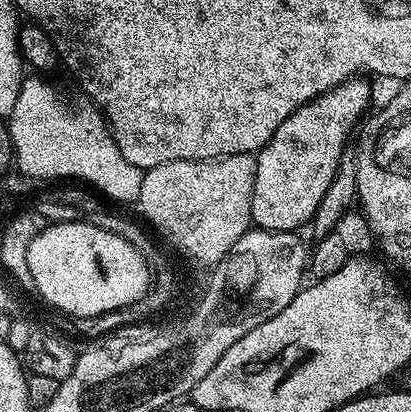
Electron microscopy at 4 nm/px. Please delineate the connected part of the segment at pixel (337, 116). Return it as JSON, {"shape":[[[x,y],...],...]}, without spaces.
{"shape":[[[364,78],[343,80],[329,92],[323,92],[294,110],[290,118],[286,118],[286,122],[282,122],[282,126],[274,130],[267,146],[260,149],[256,156],[256,177],[252,195],[252,222],[255,227],[265,228],[268,232],[296,232],[303,224],[305,227],[312,220],[338,170],[339,159],[342,158],[345,148],[349,147],[348,135],[352,132],[352,124],[359,122],[360,115],[362,120],[369,111],[368,99],[372,96],[372,88],[360,79]]]}

